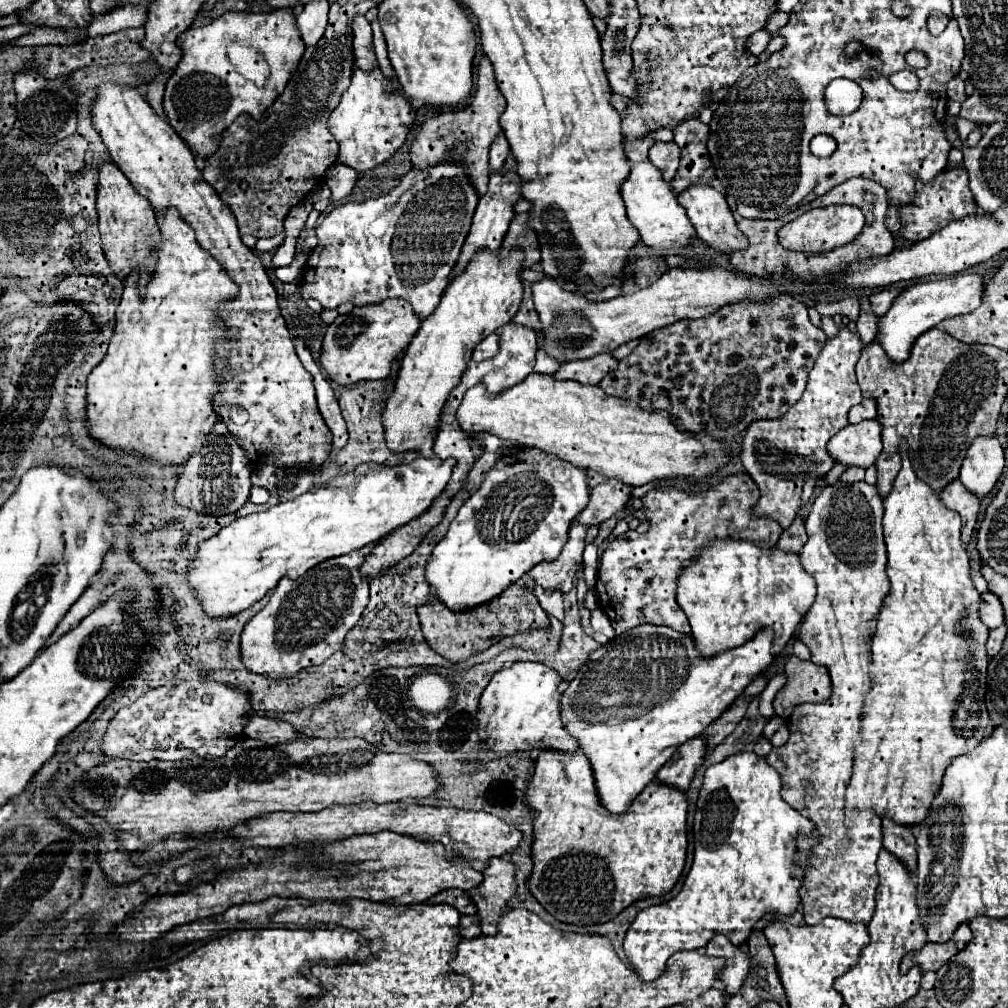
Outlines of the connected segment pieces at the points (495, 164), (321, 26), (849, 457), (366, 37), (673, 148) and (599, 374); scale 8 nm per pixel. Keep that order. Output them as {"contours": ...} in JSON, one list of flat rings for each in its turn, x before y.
{"contours":[[[500,132,496,136,496,140,492,142,492,146,490,146,490,168,492,170,500,170,504,166,504,160,506,160,508,154,510,154,508,140,506,140,504,132]],[[310,2,304,6,302,14,296,18,298,32,306,46,316,46,324,36,328,24,328,2]],[[864,420,854,426,850,424,828,442,828,452,846,468,870,468,872,464,876,464,882,452,880,430,882,426,876,420]],[[356,16,352,24,352,48,354,48,354,66,360,70,374,70,376,68,376,54,372,46,372,30,364,16]],[[656,142,650,148,650,162,662,170,666,182,672,182,680,166,680,148,674,142]],[[598,354,590,360,576,360,570,364,562,364,554,374,556,380,576,380,580,384,600,384,600,380,618,366,610,354]]]}

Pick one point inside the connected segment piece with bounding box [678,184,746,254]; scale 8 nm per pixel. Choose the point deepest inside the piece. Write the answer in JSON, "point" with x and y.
{"point":[706,208]}

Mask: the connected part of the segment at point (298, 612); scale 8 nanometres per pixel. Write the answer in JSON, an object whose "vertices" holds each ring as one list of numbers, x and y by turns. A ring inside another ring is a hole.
{"vertices":[[354,550,318,564,298,580,282,578,270,602,242,630,240,658,244,668,270,680,282,680,328,660,368,604,368,582,358,572,362,560,364,554]]}

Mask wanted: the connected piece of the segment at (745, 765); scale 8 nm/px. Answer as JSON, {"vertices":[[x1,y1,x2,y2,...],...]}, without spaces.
{"vertices":[[740,752,738,756,730,756,728,760,710,766,704,774,704,784,696,802,696,816,692,828,694,862,684,880,682,890,672,900,642,910,630,924,624,938,626,958,630,960,640,980,656,980,666,970,666,962,674,952,698,950,708,944,706,954,720,956,726,960,718,978,724,984,724,996,734,996,750,968,750,956,744,954,744,950,738,946,748,942,754,924,768,912,792,916,798,908,800,880,792,878,792,868,796,852,796,834,800,830,812,832,810,820,806,820,798,810,794,810,790,804,782,800,780,776,772,766,766,764,764,758,756,756,754,752]]}

